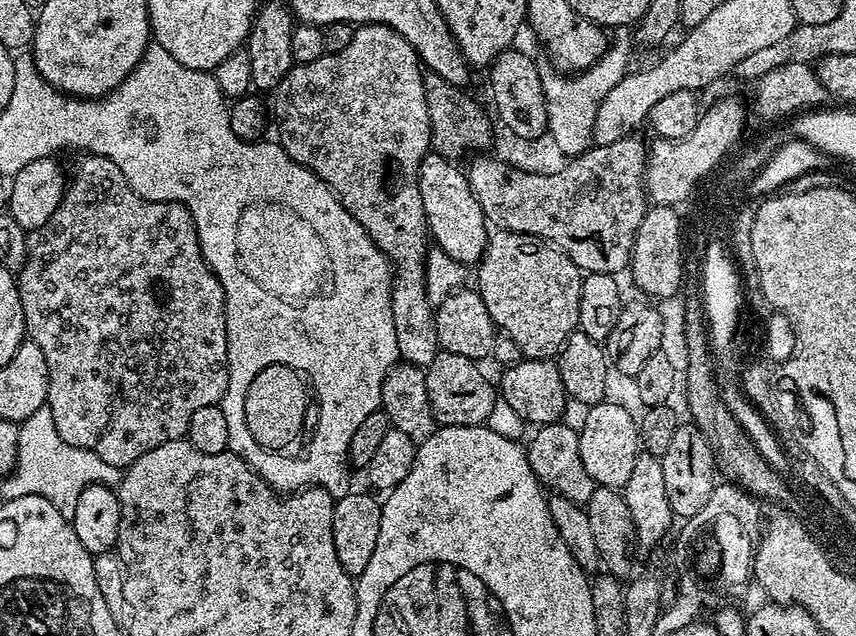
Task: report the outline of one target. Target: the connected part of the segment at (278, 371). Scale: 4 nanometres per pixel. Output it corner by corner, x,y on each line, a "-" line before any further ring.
284,364
266,366
254,376
246,392
246,424
260,446
280,452
303,433
305,414
310,407
306,390
308,386
301,373

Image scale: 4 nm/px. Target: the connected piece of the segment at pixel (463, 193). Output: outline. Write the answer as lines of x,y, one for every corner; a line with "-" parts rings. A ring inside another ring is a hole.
429,151
422,158
418,174
418,190
422,190
422,210
426,210
429,235
437,249
454,261
474,266
484,256
490,228
478,198
470,190
470,182
463,171
455,168
451,159
-
437,243
437,244
436,244
-
472,264
472,265
471,265

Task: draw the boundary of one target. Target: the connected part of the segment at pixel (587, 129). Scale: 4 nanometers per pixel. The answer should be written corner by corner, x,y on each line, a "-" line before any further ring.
616,39
611,41
604,57
587,72
565,75
551,66
540,68
542,90
546,97
546,110
548,111
547,133
553,136
568,158
579,156
581,152
588,151
593,143
592,131
599,104
606,98
606,94
614,86
617,86
618,82
622,81
625,73
624,44

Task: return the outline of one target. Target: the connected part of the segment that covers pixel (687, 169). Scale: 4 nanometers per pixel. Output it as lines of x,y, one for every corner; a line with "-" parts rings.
734,96
721,97
701,113
698,126
685,140
657,137
649,143
645,159
645,191
655,205
670,205
670,200
685,203
695,193
694,178
704,174
738,138
742,126
740,109
744,106
745,103

